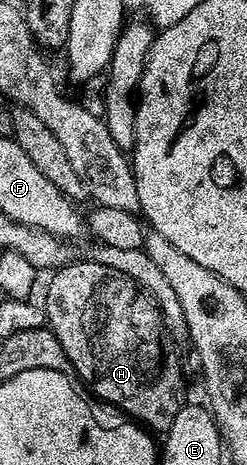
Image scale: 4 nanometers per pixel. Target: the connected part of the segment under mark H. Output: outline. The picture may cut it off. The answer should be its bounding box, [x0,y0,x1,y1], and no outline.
[45,259,187,434]

